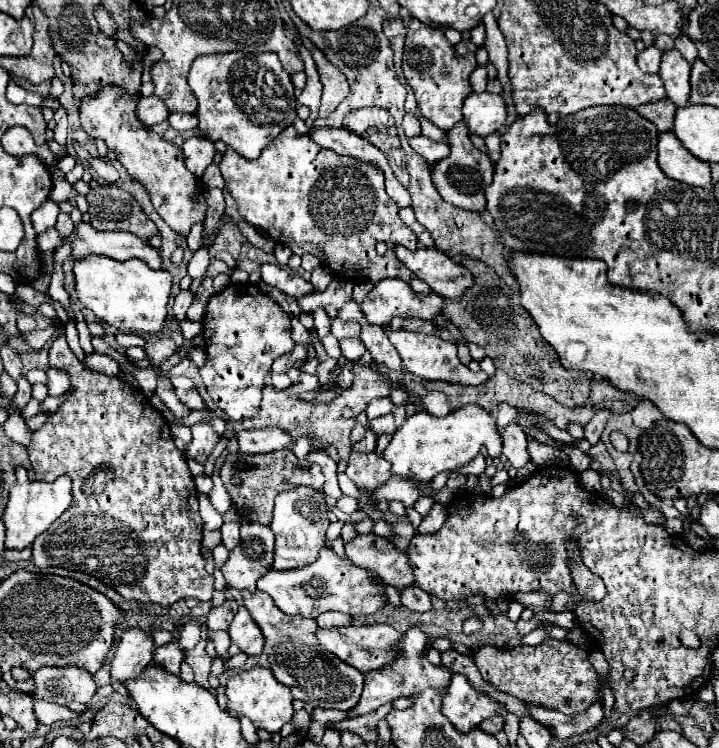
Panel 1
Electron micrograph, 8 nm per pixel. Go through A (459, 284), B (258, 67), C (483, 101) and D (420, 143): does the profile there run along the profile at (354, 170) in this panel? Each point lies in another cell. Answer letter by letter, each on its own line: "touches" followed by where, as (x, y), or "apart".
A: touches (411, 270)
B: touches (262, 149)
C: apart
D: apart

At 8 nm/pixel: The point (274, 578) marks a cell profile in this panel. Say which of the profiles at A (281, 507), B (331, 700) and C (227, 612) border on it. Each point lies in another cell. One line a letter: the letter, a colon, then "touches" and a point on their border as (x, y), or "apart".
A: touches (299, 568)
B: touches (279, 607)
C: apart

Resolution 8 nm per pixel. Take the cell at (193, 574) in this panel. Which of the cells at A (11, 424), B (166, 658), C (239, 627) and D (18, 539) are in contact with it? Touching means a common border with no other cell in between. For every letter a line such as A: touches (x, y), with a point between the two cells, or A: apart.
A: touches (31, 440)
B: apart
C: apart
D: touches (71, 493)

